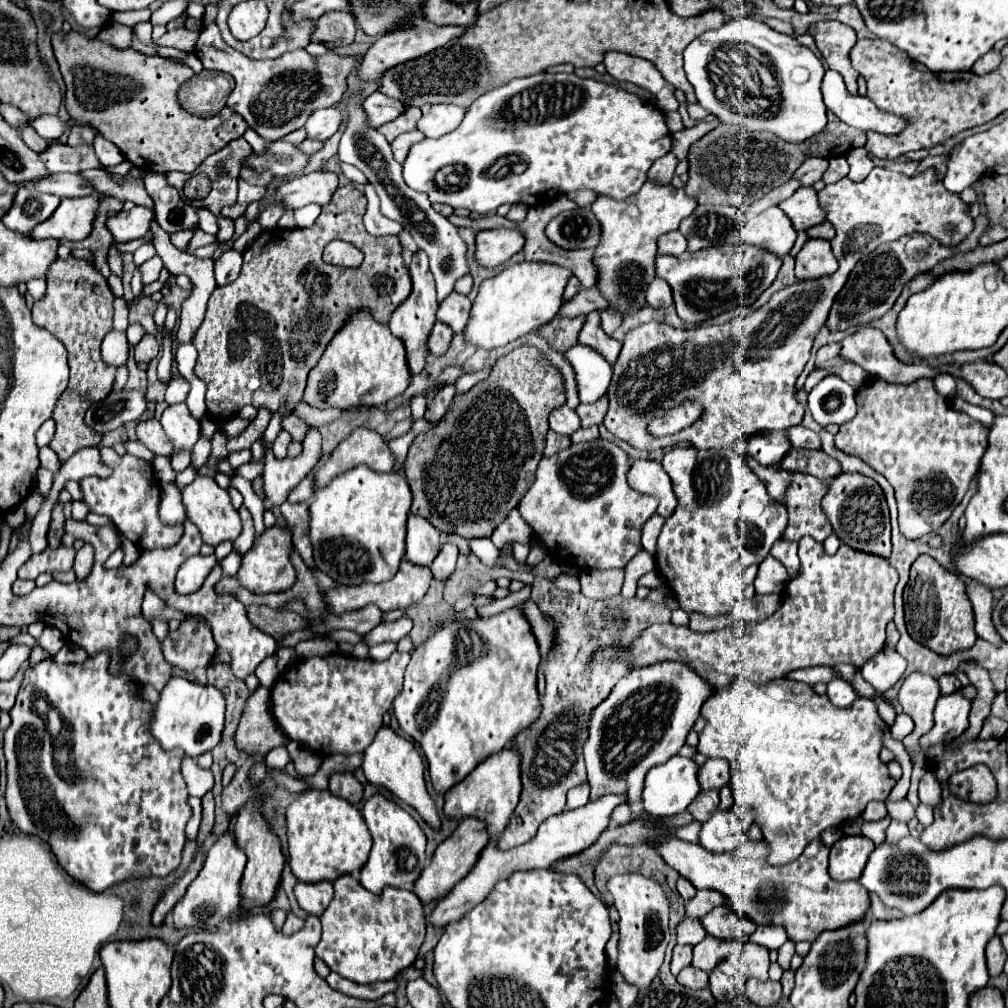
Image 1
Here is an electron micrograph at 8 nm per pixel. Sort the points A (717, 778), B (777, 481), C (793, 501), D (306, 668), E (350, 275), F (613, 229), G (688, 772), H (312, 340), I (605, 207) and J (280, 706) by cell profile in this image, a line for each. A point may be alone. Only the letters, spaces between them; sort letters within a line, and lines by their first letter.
A
B
C
D J
E H
F I
G

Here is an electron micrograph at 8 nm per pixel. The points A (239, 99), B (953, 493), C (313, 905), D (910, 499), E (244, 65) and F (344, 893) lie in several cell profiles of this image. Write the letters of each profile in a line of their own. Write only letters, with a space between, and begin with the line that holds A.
A E
B D
C
F

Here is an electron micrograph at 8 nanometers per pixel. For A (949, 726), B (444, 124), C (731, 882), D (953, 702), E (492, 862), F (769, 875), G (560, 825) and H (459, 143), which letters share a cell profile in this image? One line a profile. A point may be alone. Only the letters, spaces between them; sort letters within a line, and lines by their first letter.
A D
B
C F
E G
H

